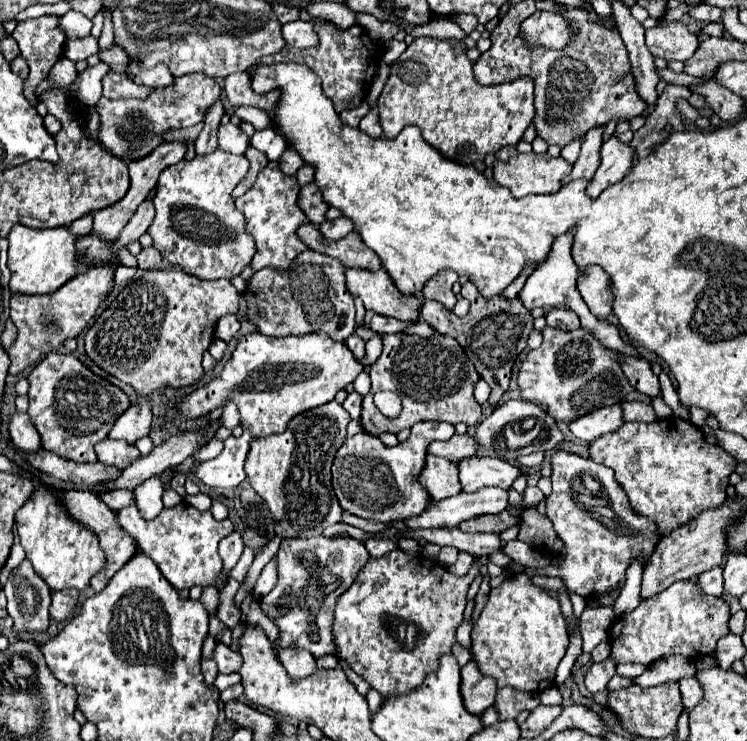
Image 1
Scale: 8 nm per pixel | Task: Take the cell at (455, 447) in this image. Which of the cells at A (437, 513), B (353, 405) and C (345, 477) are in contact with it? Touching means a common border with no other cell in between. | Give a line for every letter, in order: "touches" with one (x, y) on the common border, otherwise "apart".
A: apart
B: apart
C: touches (437, 440)

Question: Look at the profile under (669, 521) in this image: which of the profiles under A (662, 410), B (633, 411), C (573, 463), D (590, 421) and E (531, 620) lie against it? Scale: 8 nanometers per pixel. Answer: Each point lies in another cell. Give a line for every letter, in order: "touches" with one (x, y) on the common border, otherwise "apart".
A: touches (665, 417)
B: touches (641, 421)
C: touches (626, 495)
D: touches (607, 433)
E: apart

